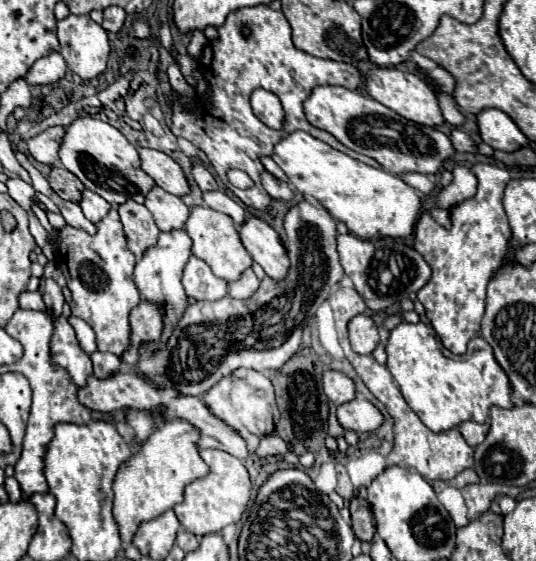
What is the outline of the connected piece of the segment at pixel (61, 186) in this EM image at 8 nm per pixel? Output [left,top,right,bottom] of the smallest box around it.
[48,168,84,202]

